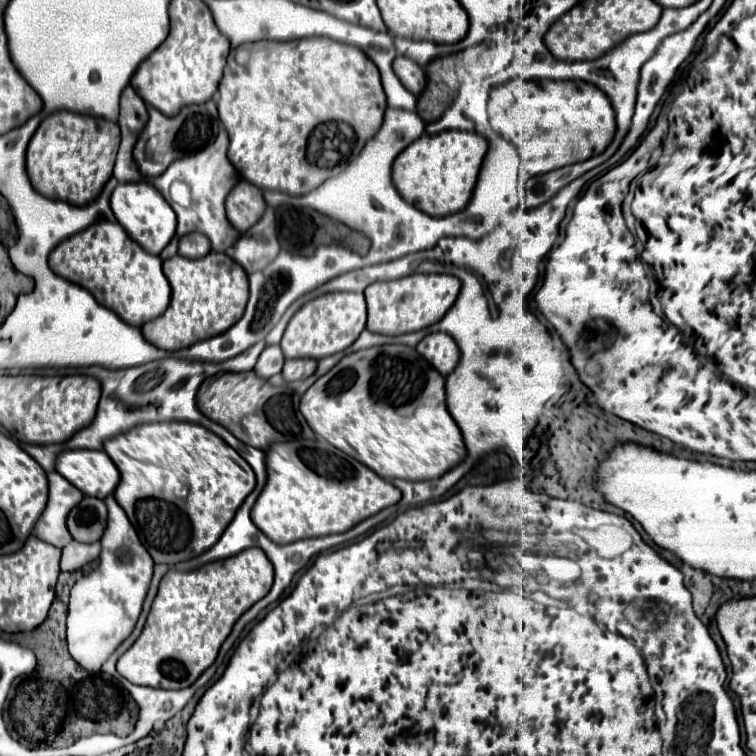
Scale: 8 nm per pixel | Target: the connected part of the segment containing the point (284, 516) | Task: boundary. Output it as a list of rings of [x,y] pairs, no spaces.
[[[322,438],[270,444],[266,472],[268,480],[252,508],[252,522],[276,544],[340,534],[400,502],[400,490],[392,482],[338,452]]]

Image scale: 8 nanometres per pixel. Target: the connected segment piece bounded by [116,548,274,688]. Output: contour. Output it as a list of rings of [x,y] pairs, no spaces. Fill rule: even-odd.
[[[246,548],[232,558],[208,562],[194,572],[168,570],[160,580],[140,638],[118,658],[116,670],[138,686],[192,686],[216,660],[234,622],[270,592],[272,576],[272,562],[260,548]]]

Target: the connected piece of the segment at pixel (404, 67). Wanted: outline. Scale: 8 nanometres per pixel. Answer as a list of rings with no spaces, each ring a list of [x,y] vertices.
[[[396,56],[394,58],[394,72],[402,80],[402,84],[410,92],[414,92],[414,96],[418,96],[424,90],[426,74],[424,74],[424,70],[414,60],[410,60],[406,56]]]

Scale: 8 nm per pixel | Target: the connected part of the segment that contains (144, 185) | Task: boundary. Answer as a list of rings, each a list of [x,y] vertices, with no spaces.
[[[150,182],[118,184],[112,192],[110,206],[112,206],[116,220],[126,228],[128,236],[134,242],[142,244],[142,248],[146,248],[146,252],[150,254],[160,254],[176,232],[176,214],[172,206],[164,200],[164,196]]]

